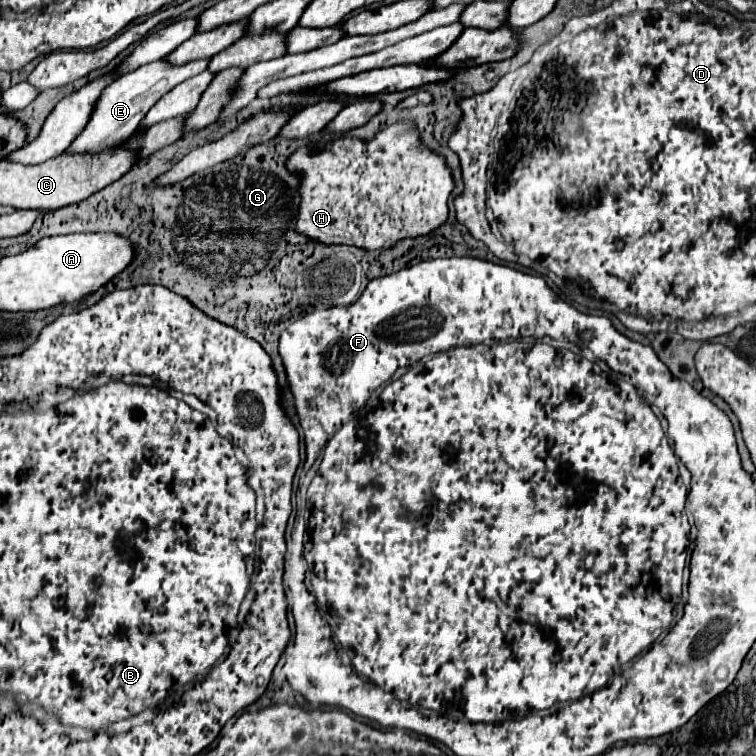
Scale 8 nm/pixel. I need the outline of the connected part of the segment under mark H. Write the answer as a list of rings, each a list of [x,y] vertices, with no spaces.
[[[396,122],[382,128],[370,140],[340,136],[324,146],[302,146],[286,160],[286,170],[300,174],[300,204],[294,232],[326,246],[348,244],[362,250],[392,248],[404,238],[428,236],[448,220],[448,198],[454,190],[452,170],[444,156],[420,140],[416,122]]]

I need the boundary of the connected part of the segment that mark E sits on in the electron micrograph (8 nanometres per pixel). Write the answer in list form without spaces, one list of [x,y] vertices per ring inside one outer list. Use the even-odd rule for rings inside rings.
[[[160,58],[156,62],[148,62],[124,76],[120,76],[112,86],[108,86],[102,96],[96,102],[96,108],[92,112],[92,118],[88,122],[88,126],[84,128],[84,132],[70,144],[68,152],[98,152],[102,148],[114,146],[116,142],[124,142],[128,140],[136,126],[140,126],[144,114],[166,94],[170,92],[176,84],[180,84],[186,78],[192,78],[196,74],[200,74],[202,70],[208,68],[210,58],[204,60],[194,60],[194,62],[186,62],[186,64],[172,64],[166,58]]]

